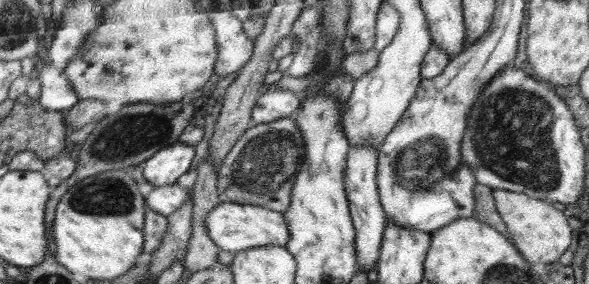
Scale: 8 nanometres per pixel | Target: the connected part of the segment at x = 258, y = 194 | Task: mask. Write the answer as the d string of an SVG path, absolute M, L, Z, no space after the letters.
M297 111L294 115L271 123L250 126L245 133L240 135L218 170L217 194L221 202L258 205L280 212L291 207L291 193L295 191L298 178L306 173L303 169L303 161L307 156L307 143L295 121L295 115L297 115Z

